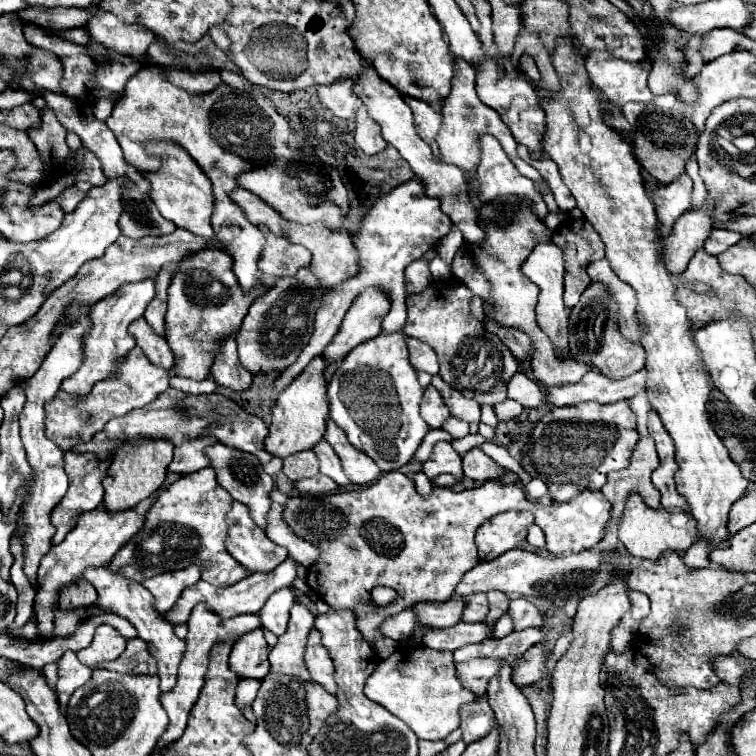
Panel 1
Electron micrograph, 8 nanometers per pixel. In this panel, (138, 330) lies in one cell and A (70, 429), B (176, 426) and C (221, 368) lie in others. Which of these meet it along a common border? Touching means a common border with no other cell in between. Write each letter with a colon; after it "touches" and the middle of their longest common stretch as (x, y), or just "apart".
A: touches (151, 361)
B: apart
C: apart

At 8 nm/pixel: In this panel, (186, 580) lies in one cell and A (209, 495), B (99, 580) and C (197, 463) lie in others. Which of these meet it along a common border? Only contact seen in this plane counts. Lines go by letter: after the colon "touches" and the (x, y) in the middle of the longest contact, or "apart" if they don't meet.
A: touches (177, 569)
B: touches (154, 600)
C: apart

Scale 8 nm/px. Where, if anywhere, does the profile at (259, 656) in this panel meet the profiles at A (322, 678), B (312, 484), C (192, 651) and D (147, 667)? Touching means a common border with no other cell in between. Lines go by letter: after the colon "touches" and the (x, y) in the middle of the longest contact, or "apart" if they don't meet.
A: apart
B: apart
C: touches (247, 633)
D: apart

